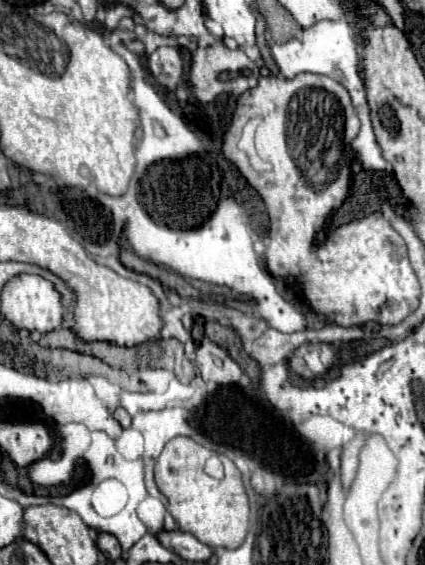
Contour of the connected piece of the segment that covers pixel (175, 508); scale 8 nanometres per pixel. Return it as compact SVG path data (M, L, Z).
M189 437L171 439L155 465L155 481L159 491L169 501L169 511L177 521L179 529L195 535L201 543L209 547L225 547L235 549L243 543L249 531L249 501L243 489L241 473L233 461L221 455L221 463L225 467L223 479L213 479L203 471L203 463L213 455L211 449L195 443Z

